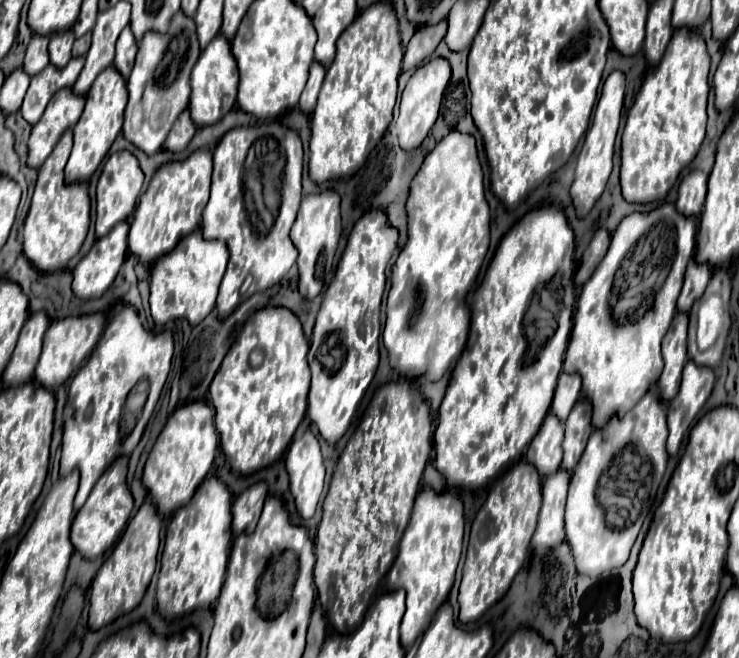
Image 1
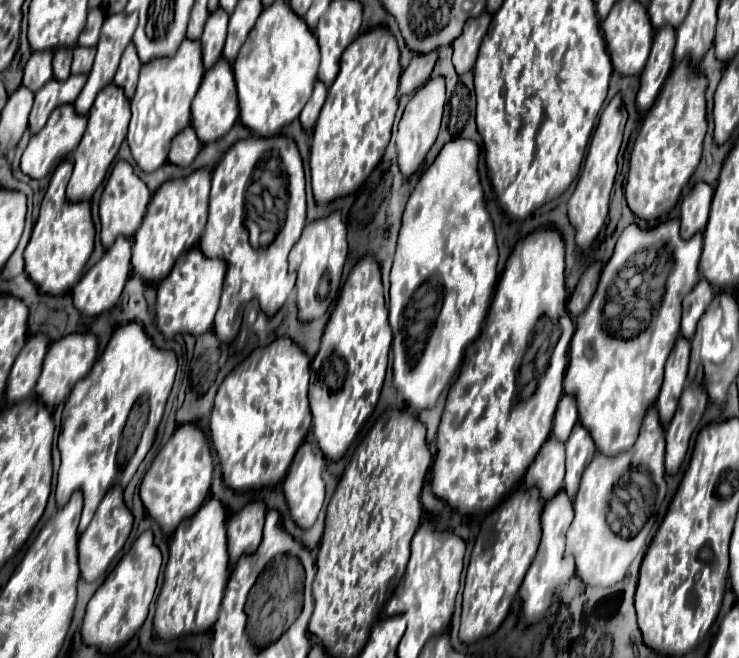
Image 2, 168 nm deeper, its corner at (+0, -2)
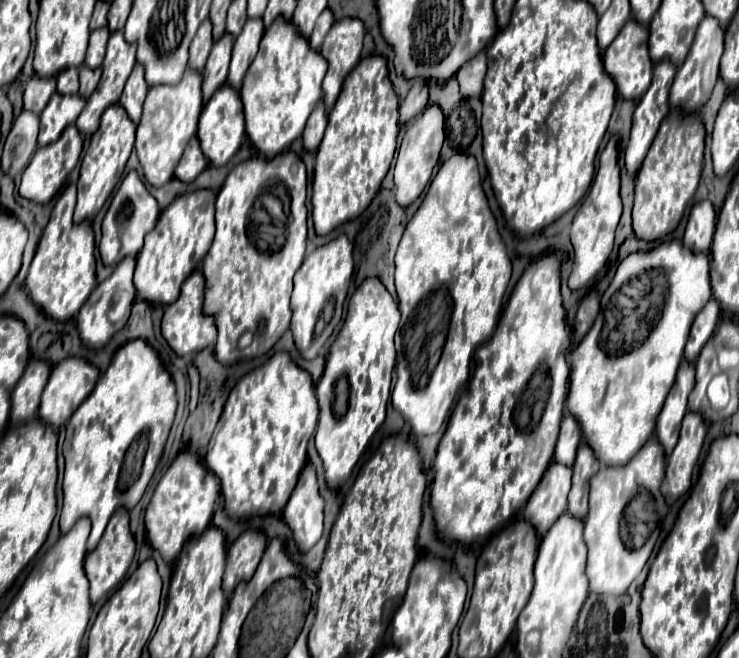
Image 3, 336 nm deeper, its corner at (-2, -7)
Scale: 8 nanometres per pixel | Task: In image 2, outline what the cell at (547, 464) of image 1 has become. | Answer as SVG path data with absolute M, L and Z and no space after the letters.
M553 436L543 444L539 456L533 460L527 476L523 480L525 488L539 488L541 500L551 500L557 492L563 490L565 476L565 448Z

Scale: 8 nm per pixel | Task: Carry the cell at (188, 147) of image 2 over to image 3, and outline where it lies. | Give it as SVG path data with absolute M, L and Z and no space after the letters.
M193 137L189 141L189 145L185 147L185 153L183 153L179 165L175 167L175 177L181 179L181 181L185 181L185 183L191 183L205 167L207 167L207 159L201 153L197 137Z

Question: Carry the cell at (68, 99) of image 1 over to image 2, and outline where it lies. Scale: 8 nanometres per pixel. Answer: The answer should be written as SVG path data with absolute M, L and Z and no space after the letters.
M71 104L59 106L49 116L49 122L45 124L45 128L39 134L31 136L29 146L25 148L25 152L21 156L21 172L31 178L37 178L37 180L45 178L53 170L55 164L59 164L71 150L77 148L79 140L83 138L85 128L87 128L87 116L79 116Z

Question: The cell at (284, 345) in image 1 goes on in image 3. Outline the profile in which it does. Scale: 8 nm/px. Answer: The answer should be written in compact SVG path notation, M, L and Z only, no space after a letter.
M285 351L239 379L227 397L205 457L207 467L221 481L225 511L231 517L281 513L307 463L307 443L315 433L317 415L313 379Z

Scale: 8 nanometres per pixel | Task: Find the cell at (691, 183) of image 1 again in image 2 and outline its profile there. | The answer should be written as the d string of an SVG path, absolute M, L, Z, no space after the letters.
M699 182L681 202L681 236L687 240L697 232L703 232L709 220L709 206L713 198L713 186Z

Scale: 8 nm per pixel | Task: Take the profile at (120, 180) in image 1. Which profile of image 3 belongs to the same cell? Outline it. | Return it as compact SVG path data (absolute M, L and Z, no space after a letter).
M129 171L125 175L125 179L121 181L119 189L115 191L111 205L109 205L105 219L103 219L103 237L99 243L99 253L101 253L103 263L115 265L125 255L135 257L141 251L145 233L149 233L155 227L155 223L159 219L159 211L161 209L157 205L155 197L151 197L151 193L147 191L147 187L139 179L139 175L135 171Z

